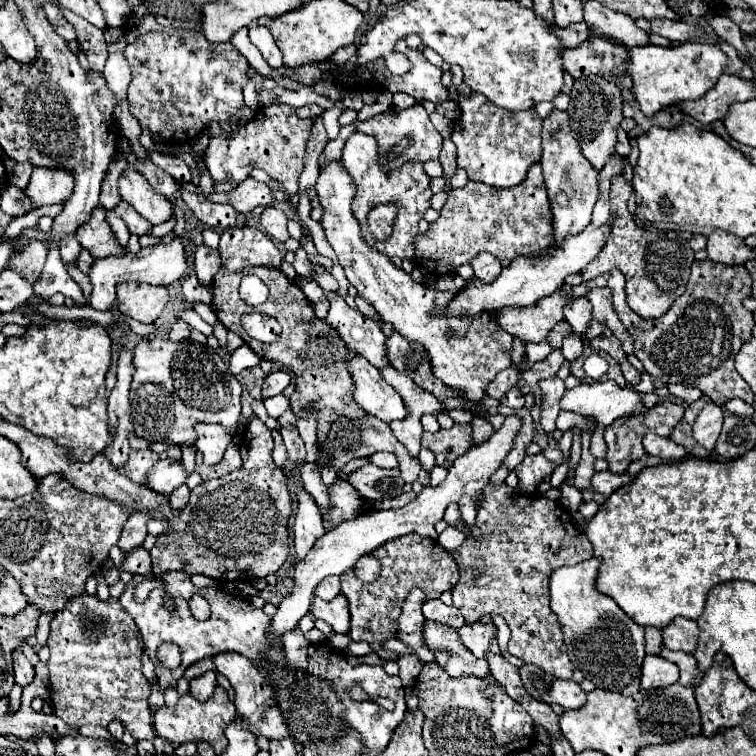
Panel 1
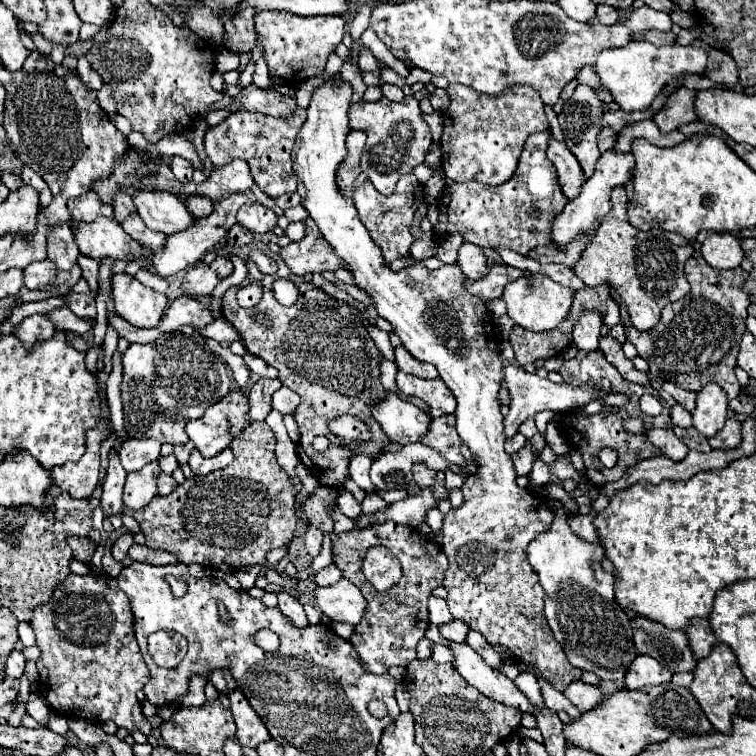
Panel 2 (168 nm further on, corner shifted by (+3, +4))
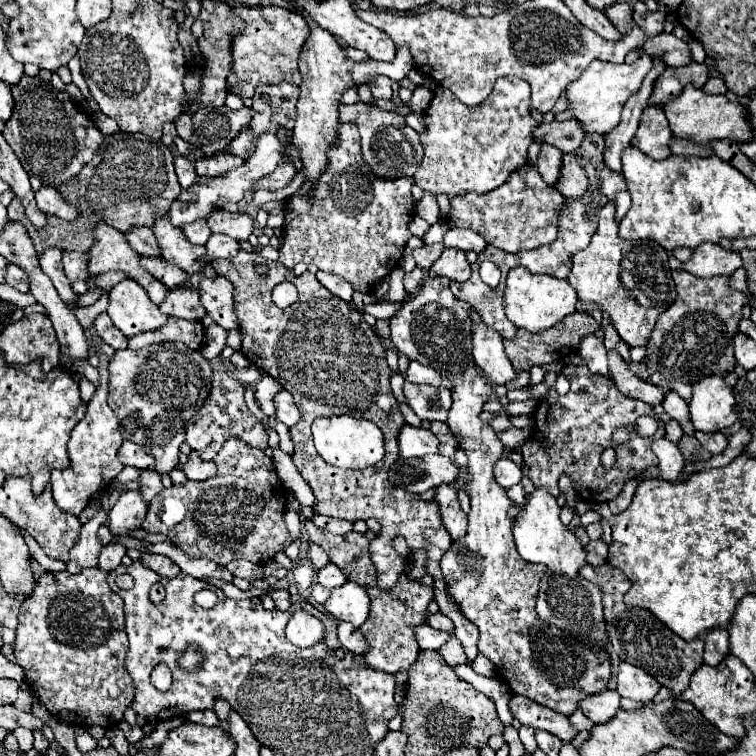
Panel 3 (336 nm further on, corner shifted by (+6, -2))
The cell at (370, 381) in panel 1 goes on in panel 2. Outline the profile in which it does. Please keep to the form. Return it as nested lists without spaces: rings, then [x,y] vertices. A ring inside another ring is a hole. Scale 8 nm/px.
[[[387,393],[387,399],[373,407],[373,417],[393,443],[407,445],[417,443],[429,429],[429,415],[419,407],[399,399],[395,393]]]

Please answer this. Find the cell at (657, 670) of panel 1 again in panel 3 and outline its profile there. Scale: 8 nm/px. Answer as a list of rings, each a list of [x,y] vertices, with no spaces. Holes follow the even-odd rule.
[[[620,663],[620,673],[618,673],[618,693],[620,697],[628,697],[634,701],[652,701],[658,693],[660,685],[658,681],[646,673],[640,667],[634,667],[630,663]]]

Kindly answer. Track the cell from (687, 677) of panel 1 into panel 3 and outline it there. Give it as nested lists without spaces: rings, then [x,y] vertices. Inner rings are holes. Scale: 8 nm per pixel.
[[[586,565],[580,569],[582,577],[602,587],[602,603],[604,613],[608,621],[608,635],[612,641],[612,647],[616,655],[632,665],[638,665],[646,669],[646,673],[652,673],[656,681],[672,691],[672,695],[680,695],[688,683],[692,673],[702,665],[702,651],[704,643],[700,639],[684,641],[676,633],[672,633],[662,621],[658,621],[650,611],[638,609],[638,607],[626,607],[622,597],[630,589],[630,581],[620,569],[614,569],[610,565]]]

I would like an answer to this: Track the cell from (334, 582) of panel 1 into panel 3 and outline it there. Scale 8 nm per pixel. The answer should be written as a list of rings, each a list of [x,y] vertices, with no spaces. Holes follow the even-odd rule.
[[[328,563],[326,567],[322,567],[322,569],[316,573],[316,579],[318,579],[318,583],[320,583],[322,587],[326,587],[326,589],[334,589],[334,587],[338,587],[338,585],[342,585],[342,583],[346,581],[346,577],[342,575],[342,571],[336,569],[334,563]]]

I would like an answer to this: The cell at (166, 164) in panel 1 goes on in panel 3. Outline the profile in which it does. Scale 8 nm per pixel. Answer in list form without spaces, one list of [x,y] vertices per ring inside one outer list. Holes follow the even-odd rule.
[[[176,157],[174,167],[176,167],[176,175],[178,175],[178,181],[180,181],[182,189],[188,189],[190,185],[196,183],[198,175],[196,175],[194,163],[192,163],[190,159],[186,159],[186,157]]]

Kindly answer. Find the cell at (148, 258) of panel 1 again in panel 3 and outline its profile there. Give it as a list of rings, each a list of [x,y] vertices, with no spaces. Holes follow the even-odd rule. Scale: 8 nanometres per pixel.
[[[212,233],[208,243],[206,243],[206,255],[200,259],[200,263],[206,263],[206,261],[212,261],[216,257],[220,259],[228,259],[228,257],[234,257],[238,253],[238,241],[234,241],[232,237],[226,237],[226,235],[220,235],[220,233]]]

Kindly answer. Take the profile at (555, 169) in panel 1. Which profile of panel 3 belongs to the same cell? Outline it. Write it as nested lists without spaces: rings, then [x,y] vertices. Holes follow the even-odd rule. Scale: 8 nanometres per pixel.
[[[544,145],[538,155],[536,165],[546,183],[558,183],[562,175],[562,151],[552,145]]]

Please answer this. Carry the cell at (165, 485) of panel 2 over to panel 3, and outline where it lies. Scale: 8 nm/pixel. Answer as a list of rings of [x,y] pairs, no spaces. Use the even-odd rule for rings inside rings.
[[[148,469],[142,473],[142,477],[140,477],[138,483],[140,483],[140,491],[142,491],[142,495],[144,495],[144,499],[148,503],[164,489],[164,485],[160,481],[160,475],[156,471],[148,471]]]

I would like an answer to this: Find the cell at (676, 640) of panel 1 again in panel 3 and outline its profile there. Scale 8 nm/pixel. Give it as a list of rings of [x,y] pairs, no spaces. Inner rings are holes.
[[[712,629],[704,635],[704,663],[718,665],[728,655],[728,631]]]

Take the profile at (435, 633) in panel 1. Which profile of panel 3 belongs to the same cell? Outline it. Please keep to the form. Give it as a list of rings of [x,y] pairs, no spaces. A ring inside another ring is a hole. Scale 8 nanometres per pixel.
[[[512,695],[508,707],[510,707],[512,717],[518,719],[522,725],[528,725],[528,727],[534,727],[534,729],[544,729],[544,731],[560,737],[562,741],[570,741],[578,733],[568,723],[566,715],[560,715],[552,709],[546,709],[546,707],[530,701],[528,697]]]

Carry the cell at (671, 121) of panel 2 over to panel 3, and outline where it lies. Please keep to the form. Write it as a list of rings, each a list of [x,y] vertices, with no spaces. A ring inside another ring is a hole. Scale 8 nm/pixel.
[[[646,107],[632,145],[636,145],[640,151],[644,151],[652,159],[666,159],[670,155],[668,151],[670,139],[672,139],[672,131],[670,131],[664,109]]]

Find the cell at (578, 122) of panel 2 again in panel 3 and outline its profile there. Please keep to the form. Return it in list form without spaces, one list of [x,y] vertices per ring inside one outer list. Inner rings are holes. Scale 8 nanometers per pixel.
[[[576,151],[566,153],[562,159],[562,181],[558,181],[556,189],[564,197],[582,197],[588,189],[588,175],[582,167],[582,157]]]

